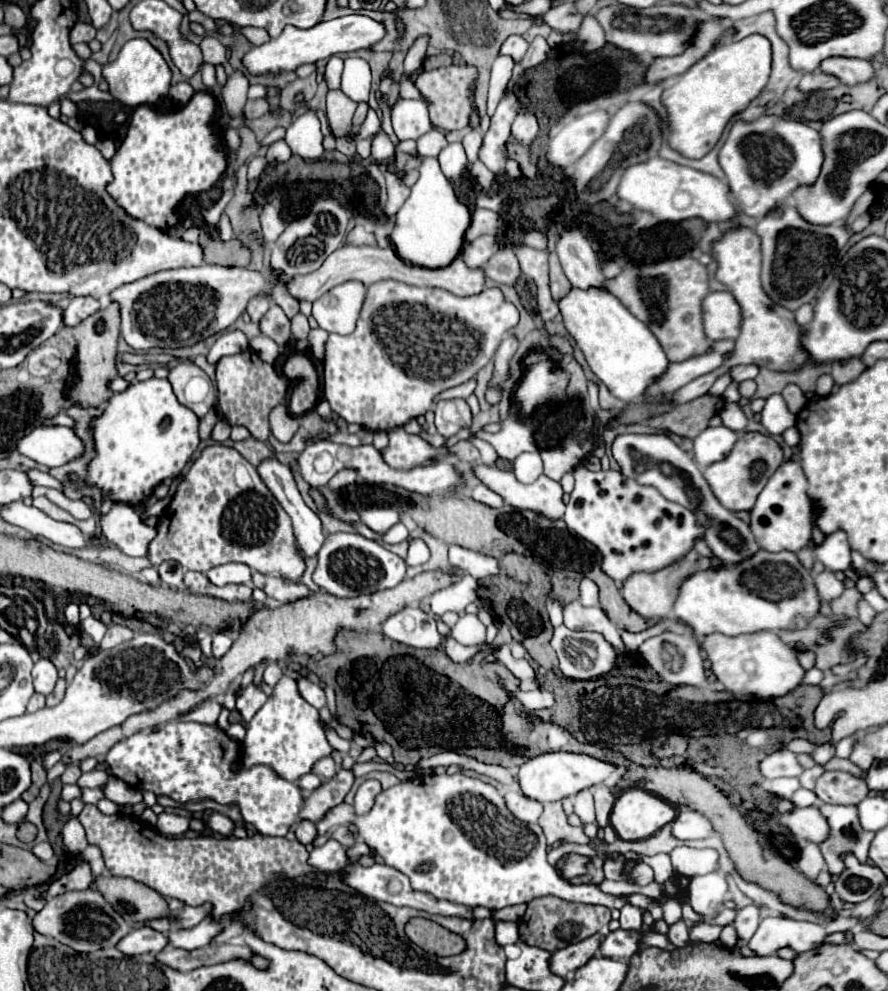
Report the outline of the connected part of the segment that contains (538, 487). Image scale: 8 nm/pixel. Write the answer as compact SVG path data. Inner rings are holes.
M476 465L474 471L482 483L518 509L530 509L548 519L560 519L564 515L562 485L546 475L540 475L530 485L522 485L510 471L500 471L486 465Z

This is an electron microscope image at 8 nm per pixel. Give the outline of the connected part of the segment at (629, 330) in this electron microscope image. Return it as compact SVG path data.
M572 287L562 299L556 301L564 327L584 353L592 373L610 389L612 395L630 403L642 399L642 391L668 367L668 359L658 347L652 331L636 319L622 303L600 287L578 289Z

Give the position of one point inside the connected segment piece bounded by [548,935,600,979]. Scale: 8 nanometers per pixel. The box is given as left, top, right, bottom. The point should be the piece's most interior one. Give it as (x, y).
(564, 961)

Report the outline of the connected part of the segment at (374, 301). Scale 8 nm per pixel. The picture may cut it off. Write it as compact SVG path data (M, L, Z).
M392 279L372 283L366 289L366 299L354 333L328 337L322 373L324 397L332 411L348 423L360 423L370 431L402 427L408 419L432 409L432 399L440 391L472 379L486 363L490 363L502 337L518 325L518 319L518 309L506 301L496 287L486 287L482 293L470 297L456 297L446 289L414 287Z

